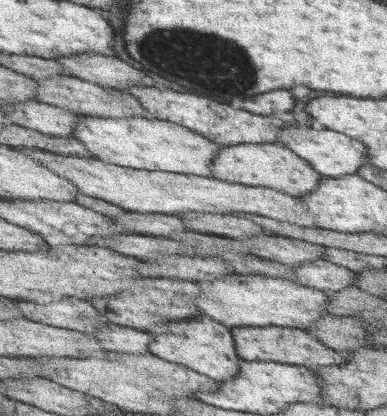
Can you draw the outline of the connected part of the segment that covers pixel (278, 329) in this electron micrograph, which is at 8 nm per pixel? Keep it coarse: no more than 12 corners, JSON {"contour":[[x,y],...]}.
{"contour":[[233,327],[245,361],[337,366],[346,354],[304,329]]}

